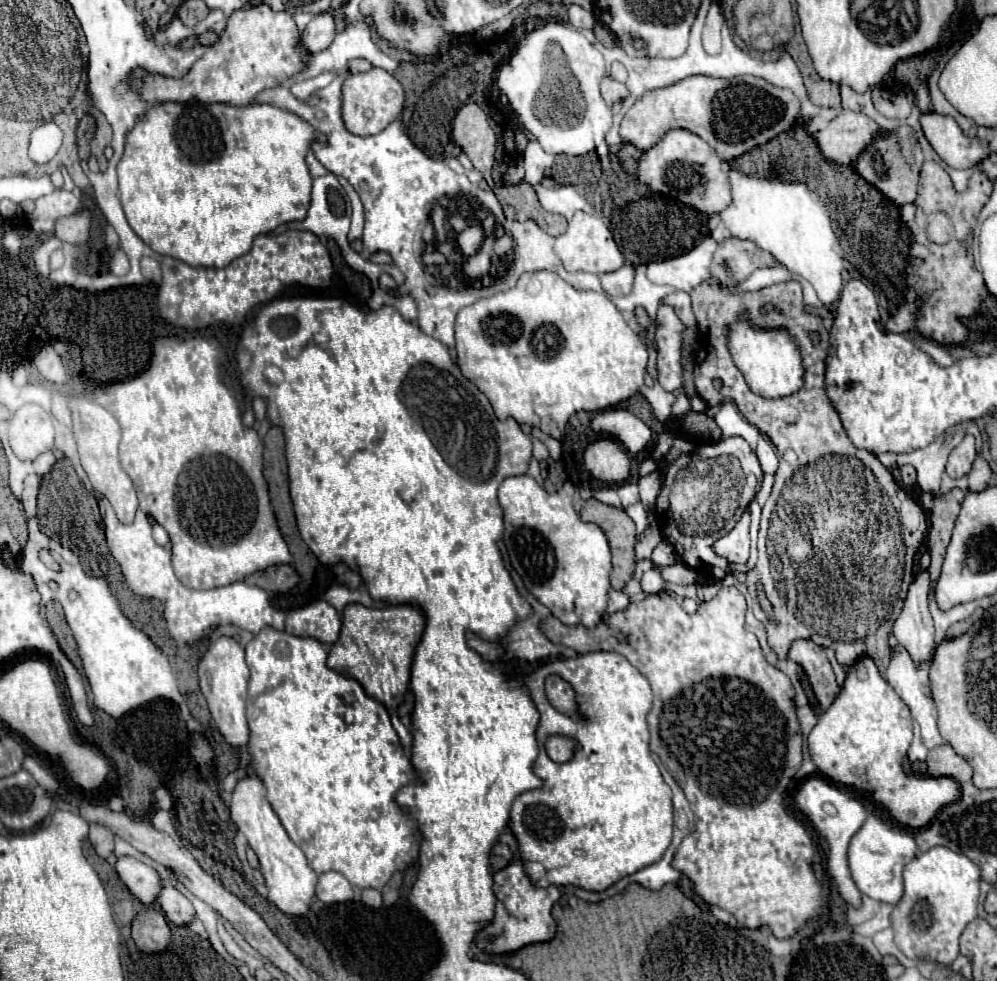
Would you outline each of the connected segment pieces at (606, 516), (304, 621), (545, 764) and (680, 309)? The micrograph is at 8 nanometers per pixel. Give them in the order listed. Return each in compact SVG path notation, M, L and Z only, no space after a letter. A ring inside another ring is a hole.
M588 499L580 511L580 519L586 523L596 523L608 537L612 551L612 589L620 591L634 571L634 545L636 545L636 527L632 519L616 507L604 505L596 499Z
M314 601L308 607L288 613L286 633L298 637L312 637L324 645L334 645L338 641L342 627L340 613L326 601Z
M586 653L586 655L578 655L578 657L574 657L574 659L556 659L556 661L552 661L552 663L542 665L540 669L536 669L532 675L528 675L528 677L524 679L524 685L526 685L526 689L528 689L528 693L530 693L530 697L532 697L532 701L534 701L538 713L540 713L540 721L538 721L538 729L536 729L536 739L538 739L538 749L540 749L540 753L538 753L538 757L536 757L532 769L534 769L534 773L542 779L542 787L520 793L520 795L514 799L514 803L512 803L510 829L512 829L512 833L514 833L516 841L518 841L520 859L522 859L524 863L528 863L528 861L538 861L538 863L544 865L546 875L544 875L544 879L542 879L542 881L544 881L542 885L556 885L556 887L574 885L574 887L582 887L582 889L586 889L586 891L604 891L604 889L608 889L610 885L614 885L616 881L620 881L622 877L632 875L632 873L636 873L636 871L640 871L640 869L652 865L654 861L658 861L658 859L662 857L662 853L666 851L666 847L670 845L670 841L672 841L672 817L674 817L674 815L672 815L672 791L670 791L670 787L664 783L664 779L662 779L662 775L660 775L660 769L658 769L658 765L654 763L654 759L652 759L652 755L650 755L650 749L648 749L650 733L648 733L648 725L646 725L646 715L648 715L648 711L652 709L652 691L650 691L650 683L646 681L646 677L642 677L642 673L638 673L638 669L634 669L634 667L632 667L622 655L618 655L618 653ZM548 675L560 675L562 679L566 679L566 681L574 687L574 691L576 691L576 695L578 695L578 707L580 707L582 721L574 721L574 719L570 719L568 715L558 713L558 711L546 701L544 679L546 679ZM554 733L558 733L558 735L568 735L568 737L574 737L574 739L578 741L578 749L576 749L576 755L574 755L572 761L568 761L568 763L554 763L552 759L548 759L548 755L546 755L546 751L544 751L544 739L546 739L548 735L554 735Z
M674 291L672 295L668 295L664 299L666 305L672 305L676 309L676 315L680 317L680 321L688 327L688 329L694 329L698 323L696 323L696 317L694 317L694 311L692 311L692 301L690 301L690 295L684 293L684 291Z

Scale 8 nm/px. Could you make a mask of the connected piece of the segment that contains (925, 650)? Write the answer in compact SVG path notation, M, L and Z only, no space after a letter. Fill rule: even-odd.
M924 571L910 585L902 613L894 623L894 637L910 653L916 665L932 663L936 651L936 629L928 611L928 591L930 577Z

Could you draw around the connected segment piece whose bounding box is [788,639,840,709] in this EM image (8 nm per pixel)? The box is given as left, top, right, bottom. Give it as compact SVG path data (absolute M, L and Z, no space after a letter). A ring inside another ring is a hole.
M796 639L790 645L788 657L804 667L810 685L816 693L816 699L824 709L828 709L832 701L838 697L840 687L836 685L832 667L826 659L826 653L822 653L822 647L810 639Z

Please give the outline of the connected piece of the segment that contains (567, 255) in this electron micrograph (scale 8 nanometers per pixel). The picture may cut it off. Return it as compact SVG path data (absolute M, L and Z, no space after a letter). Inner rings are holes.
M605 194L603 200L604 208L594 209L589 215L588 213L584 213L584 211L578 211L578 213L572 217L566 233L562 233L562 235L556 239L554 251L556 251L556 255L560 257L560 261L562 261L562 265L564 265L566 271L588 271L588 273L600 275L600 273L618 271L618 269L622 267L622 253L620 253L620 249L616 247L614 239L612 239L612 233L608 231L611 214L607 212L609 208L605 208ZM599 210L606 212L606 214L610 216L606 216L605 214L601 215Z

